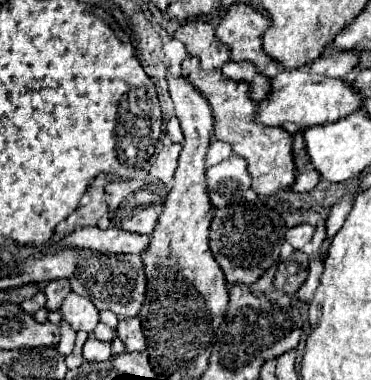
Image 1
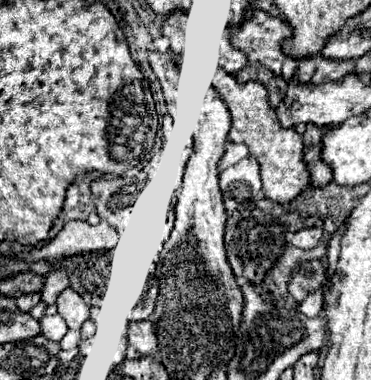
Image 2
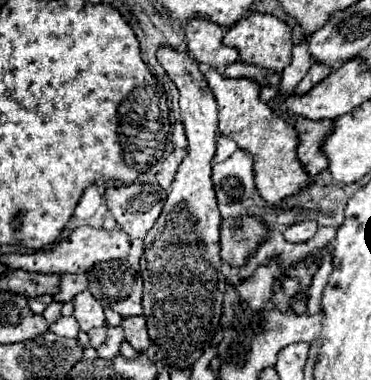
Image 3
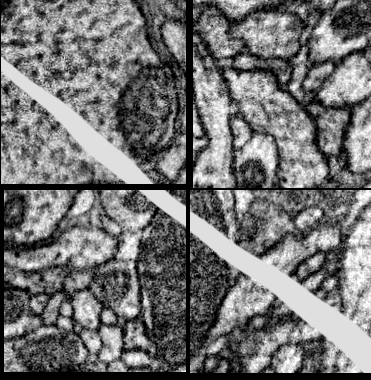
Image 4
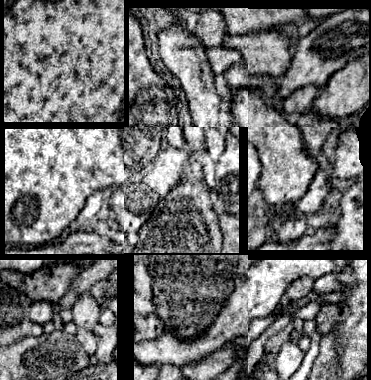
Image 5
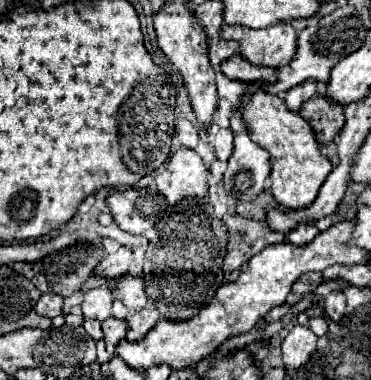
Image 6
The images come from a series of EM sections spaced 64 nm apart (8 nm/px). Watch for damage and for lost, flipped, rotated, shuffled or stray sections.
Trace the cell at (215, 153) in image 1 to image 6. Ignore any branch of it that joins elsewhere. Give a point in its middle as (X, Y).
(223, 138)

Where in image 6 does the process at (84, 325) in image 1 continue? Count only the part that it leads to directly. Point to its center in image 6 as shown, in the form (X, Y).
(96, 304)

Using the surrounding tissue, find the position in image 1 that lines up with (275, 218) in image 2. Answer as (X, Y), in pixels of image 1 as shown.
(269, 216)

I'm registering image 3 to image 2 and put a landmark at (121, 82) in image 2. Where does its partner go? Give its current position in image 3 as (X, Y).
(131, 87)

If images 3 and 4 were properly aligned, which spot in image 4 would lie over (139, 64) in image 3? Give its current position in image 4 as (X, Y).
(146, 49)

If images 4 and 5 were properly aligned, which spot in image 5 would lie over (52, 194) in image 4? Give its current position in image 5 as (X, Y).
(62, 197)

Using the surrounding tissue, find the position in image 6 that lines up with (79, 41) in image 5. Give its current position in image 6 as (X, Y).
(75, 46)

